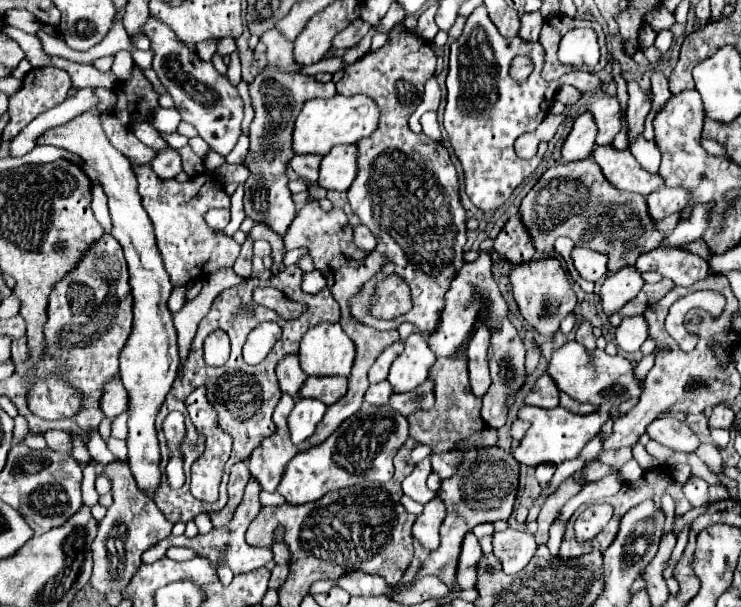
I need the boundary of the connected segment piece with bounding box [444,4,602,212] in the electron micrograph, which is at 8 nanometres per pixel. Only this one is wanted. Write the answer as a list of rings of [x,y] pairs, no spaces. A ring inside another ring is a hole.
[[[478,6],[466,20],[466,32],[462,32],[462,36],[450,46],[450,70],[448,70],[448,102],[446,102],[446,110],[444,110],[444,128],[448,132],[448,140],[452,144],[454,154],[458,156],[458,160],[462,162],[464,168],[464,184],[466,184],[466,194],[470,196],[472,204],[484,212],[494,212],[498,210],[514,192],[516,186],[522,184],[522,180],[526,180],[542,162],[544,152],[548,148],[546,142],[540,142],[538,146],[538,154],[530,160],[522,160],[516,156],[514,152],[514,142],[518,136],[532,132],[538,128],[538,124],[544,120],[544,116],[550,112],[552,102],[556,92],[560,90],[560,86],[564,84],[572,84],[574,88],[578,88],[582,94],[592,92],[600,88],[601,80],[596,74],[584,72],[584,70],[576,70],[570,72],[566,76],[562,76],[556,82],[546,82],[540,76],[544,64],[544,48],[538,42],[526,42],[522,38],[504,38],[498,34],[496,26],[492,24],[492,20],[486,14],[486,6]],[[516,56],[528,56],[534,64],[532,74],[528,76],[528,80],[518,82],[510,76],[510,64]]]

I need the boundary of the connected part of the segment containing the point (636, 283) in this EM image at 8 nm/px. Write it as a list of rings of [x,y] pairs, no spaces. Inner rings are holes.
[[[624,266],[618,272],[610,274],[600,290],[602,308],[606,314],[620,310],[628,300],[632,300],[644,286],[642,274],[634,266]]]

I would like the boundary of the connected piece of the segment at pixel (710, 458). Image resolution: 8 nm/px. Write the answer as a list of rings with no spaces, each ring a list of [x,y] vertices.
[[[700,444],[694,454],[710,468],[712,474],[722,474],[722,456],[714,444]]]

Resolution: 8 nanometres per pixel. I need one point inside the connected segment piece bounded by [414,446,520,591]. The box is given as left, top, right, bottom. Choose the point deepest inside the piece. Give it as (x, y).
(484, 488)

